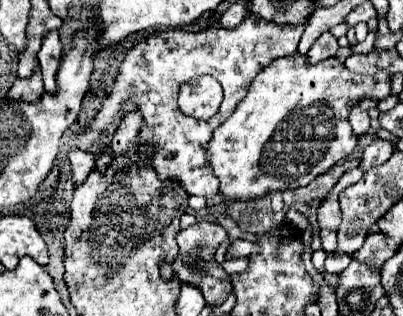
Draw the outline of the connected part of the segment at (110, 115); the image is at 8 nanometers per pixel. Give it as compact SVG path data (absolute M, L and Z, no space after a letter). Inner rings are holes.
M247 16L239 26L235 28L211 28L207 32L189 32L183 28L173 28L155 36L149 36L147 40L133 46L117 74L115 84L109 88L109 96L103 102L101 110L97 112L91 126L77 138L75 146L79 150L93 150L93 144L99 136L107 136L107 146L103 148L103 154L97 158L95 166L103 172L111 162L109 156L109 142L113 132L119 128L123 112L121 104L127 98L135 98L145 122L139 134L139 140L153 142L159 152L153 156L153 166L159 174L159 178L175 178L179 180L185 190L191 196L203 196L211 200L219 192L219 180L211 172L211 164L207 160L207 146L209 140L219 124L227 120L227 116L233 114L235 106L245 98L249 84L253 78L269 66L273 60L281 56L289 56L297 50L304 25L277 26L273 22L259 20L255 16ZM209 74L219 80L223 86L223 102L219 112L211 120L195 120L191 116L185 116L177 108L177 92L179 86L185 80L191 80L193 76Z

